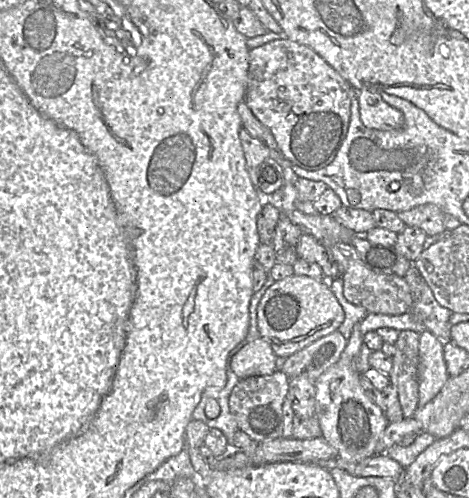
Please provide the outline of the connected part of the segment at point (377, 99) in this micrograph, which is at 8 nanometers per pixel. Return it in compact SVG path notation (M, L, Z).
M368 90L357 91L360 119L363 125L375 130L398 130L404 126L404 114L383 101L381 94Z

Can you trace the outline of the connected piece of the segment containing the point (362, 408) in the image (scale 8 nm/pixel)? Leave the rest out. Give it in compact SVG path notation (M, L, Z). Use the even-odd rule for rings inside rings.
M360 323L353 326L348 344L339 360L325 370L315 381L315 415L321 427L321 436L337 450L343 461L359 463L375 455L376 444L388 425L383 410L364 393L360 384L361 374L355 361L363 344Z

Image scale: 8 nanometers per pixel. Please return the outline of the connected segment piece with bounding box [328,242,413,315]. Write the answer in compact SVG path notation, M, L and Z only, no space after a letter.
M334 243L328 249L338 264L339 277L343 280L343 295L350 303L376 314L401 315L412 310L413 297L404 278L376 273L369 269L349 243Z

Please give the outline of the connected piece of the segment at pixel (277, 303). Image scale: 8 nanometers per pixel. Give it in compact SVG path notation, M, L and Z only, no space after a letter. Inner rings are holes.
M292 275L274 282L257 307L257 328L260 337L271 345L278 358L288 358L341 326L345 313L328 286L328 280L315 280L306 275Z

